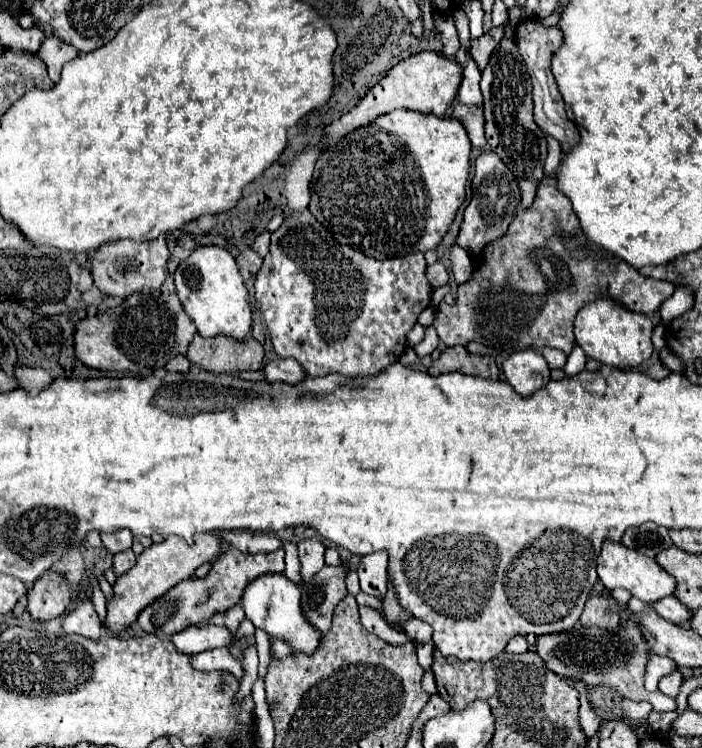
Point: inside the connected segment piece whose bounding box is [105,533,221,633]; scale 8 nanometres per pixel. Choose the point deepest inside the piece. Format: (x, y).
(161, 566)

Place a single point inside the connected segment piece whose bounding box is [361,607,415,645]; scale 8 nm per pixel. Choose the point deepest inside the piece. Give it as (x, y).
(372, 620)

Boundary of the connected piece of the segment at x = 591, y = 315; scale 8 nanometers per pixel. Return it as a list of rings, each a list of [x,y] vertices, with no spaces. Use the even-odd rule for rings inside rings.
[[[609,297],[585,305],[575,317],[575,341],[585,351],[585,355],[617,369],[641,365],[645,359],[651,357],[653,353],[651,331],[653,325],[645,315],[627,311]]]

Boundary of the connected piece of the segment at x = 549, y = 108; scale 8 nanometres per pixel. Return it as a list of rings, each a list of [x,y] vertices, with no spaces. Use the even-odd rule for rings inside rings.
[[[525,21],[525,23],[521,23],[517,27],[517,37],[515,39],[517,39],[519,53],[525,59],[529,75],[531,75],[531,81],[533,81],[533,105],[535,105],[533,113],[535,113],[535,123],[543,131],[553,135],[561,143],[563,151],[569,151],[579,141],[579,131],[577,131],[575,123],[569,121],[567,115],[565,115],[563,97],[561,97],[561,93],[557,89],[557,83],[555,83],[555,77],[551,73],[551,57],[561,47],[563,35],[561,35],[559,27],[541,27],[541,25],[535,25],[533,21]]]

